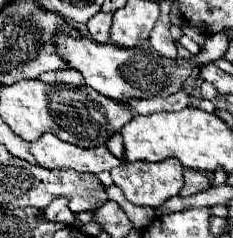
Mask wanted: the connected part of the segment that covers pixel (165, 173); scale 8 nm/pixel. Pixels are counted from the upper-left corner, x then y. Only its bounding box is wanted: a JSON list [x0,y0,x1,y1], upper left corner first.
[111,158,183,208]

